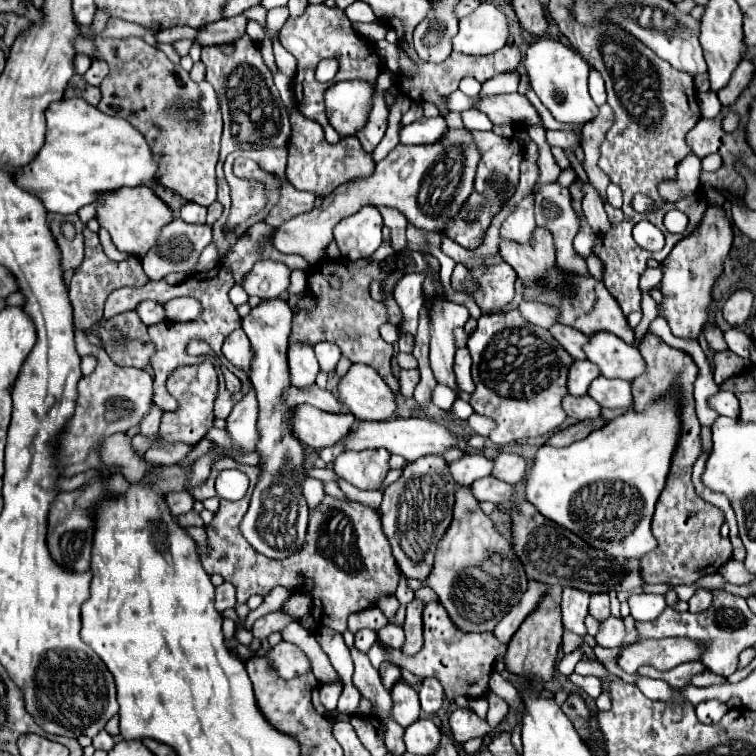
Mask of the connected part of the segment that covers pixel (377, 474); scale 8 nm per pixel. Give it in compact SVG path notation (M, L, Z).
M384 449L344 451L334 461L334 471L358 489L380 489L388 473L388 457L390 453Z

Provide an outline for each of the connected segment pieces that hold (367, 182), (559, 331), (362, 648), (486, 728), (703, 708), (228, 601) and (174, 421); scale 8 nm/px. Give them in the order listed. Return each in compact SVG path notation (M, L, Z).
M450 129L440 143L434 145L396 145L378 165L372 177L358 179L334 189L318 209L302 213L274 231L272 245L280 253L298 253L310 265L316 265L332 241L334 225L364 205L386 205L402 211L406 219L426 231L444 235L446 223L456 215L468 195L474 191L474 173L478 165L478 149L468 129Z
M562 323L550 327L550 333L554 335L554 339L574 357L574 359L586 359L582 347L588 343L588 337L584 333L580 333L574 327L566 327Z
M362 629L362 631L356 633L356 643L354 645L360 653L368 653L374 643L376 643L376 633L372 629Z
M456 709L450 715L450 729L452 729L452 737L458 745L466 743L468 739L492 733L492 727L470 709Z
M702 701L696 705L696 715L702 723L718 723L726 715L728 707L720 701Z
M222 583L216 587L216 609L222 613L224 609L230 609L236 605L236 589L232 583Z
M204 361L200 365L182 365L168 379L168 389L178 401L176 411L166 411L162 415L162 423L158 429L158 439L162 443L186 443L196 445L214 423L214 401L218 395L218 377L212 361Z

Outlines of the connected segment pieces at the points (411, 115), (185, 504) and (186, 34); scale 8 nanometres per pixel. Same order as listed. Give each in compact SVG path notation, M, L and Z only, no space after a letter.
M414 101L412 107L408 109L408 113L402 117L402 125L414 123L414 121L418 121L418 119L422 119L422 117L424 117L424 115L422 115L422 105L420 105L418 101Z
M188 491L170 493L170 495L166 495L166 501L168 501L168 505L170 505L170 511L172 511L176 517L192 511L192 505L194 505L194 497L192 497Z
M172 27L172 29L162 29L158 33L160 43L174 43L180 39L196 41L196 37L198 37L198 29L192 29L192 27Z

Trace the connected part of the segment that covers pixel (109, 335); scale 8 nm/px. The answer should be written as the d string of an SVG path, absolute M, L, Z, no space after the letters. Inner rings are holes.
M126 311L102 321L98 335L104 343L104 351L116 365L144 369L150 363L154 345L148 337L148 327L140 321L136 311Z

